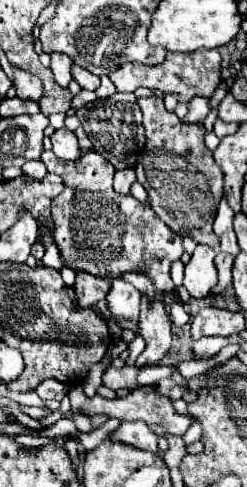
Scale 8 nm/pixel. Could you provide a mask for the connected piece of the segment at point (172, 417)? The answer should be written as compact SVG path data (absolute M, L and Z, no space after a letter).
M80 384L74 385L68 392L71 401L71 410L81 412L85 415L107 415L107 417L115 417L119 421L145 421L153 433L161 435L183 435L187 431L187 427L191 425L191 419L185 415L179 415L173 409L173 403L165 397L157 397L157 393L151 387L141 387L139 391L131 391L127 397L115 397L115 399L103 399L99 395L87 399Z

